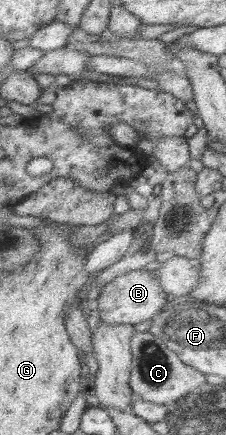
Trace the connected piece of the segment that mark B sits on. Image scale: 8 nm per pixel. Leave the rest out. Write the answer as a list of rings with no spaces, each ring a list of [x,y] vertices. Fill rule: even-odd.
[[[134,270],[123,273],[110,283],[107,283],[100,291],[93,304],[99,310],[101,321],[107,324],[130,324],[135,326],[139,322],[153,320],[163,306],[167,304],[167,294],[164,286],[156,277],[154,271]]]

